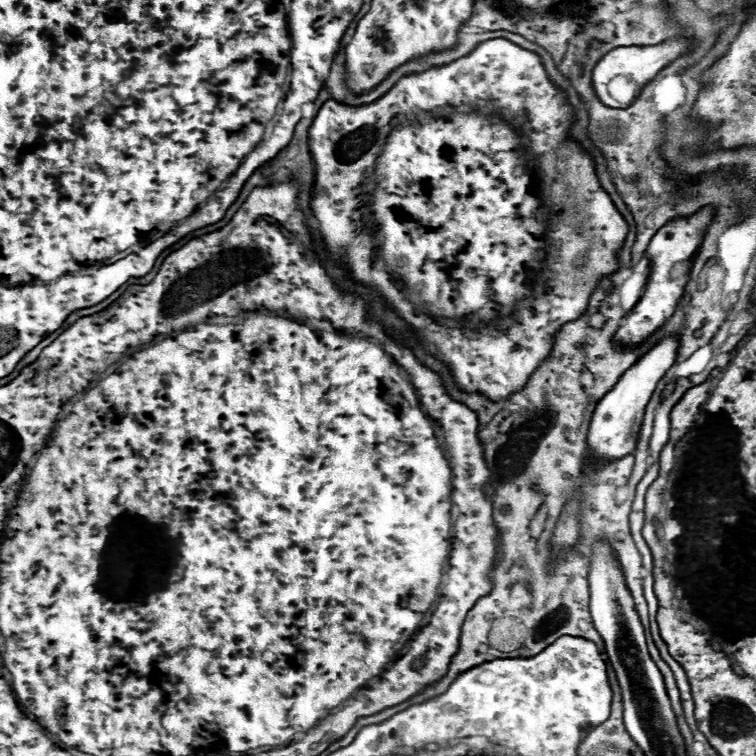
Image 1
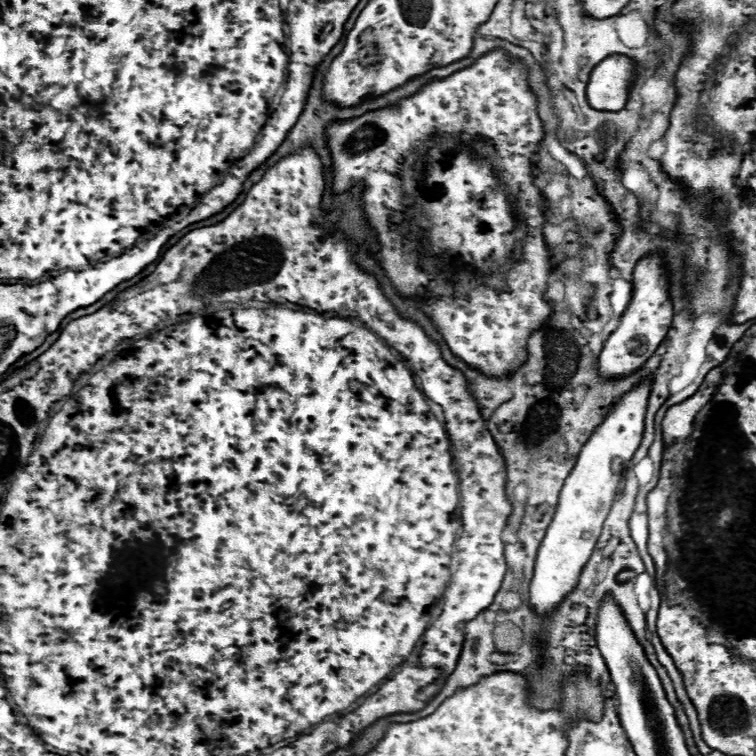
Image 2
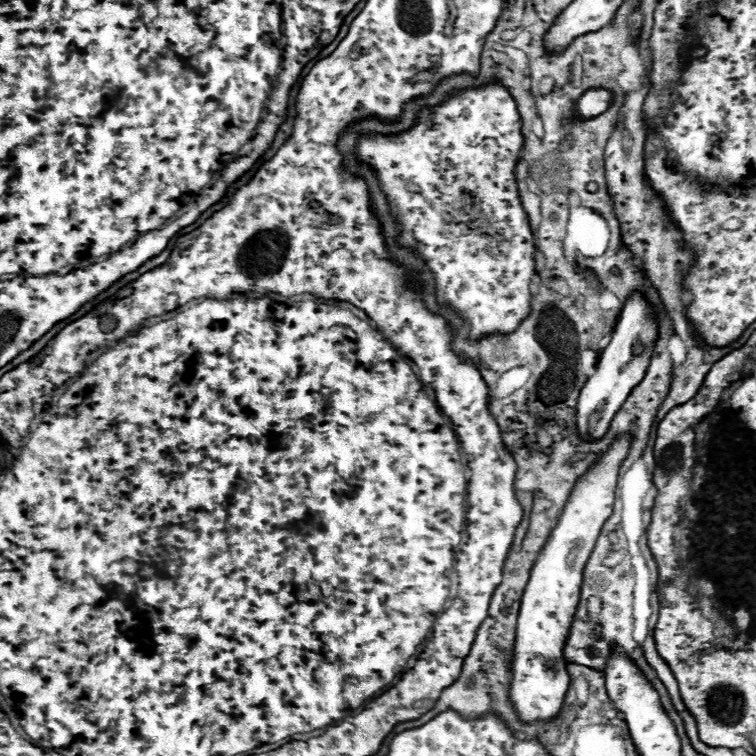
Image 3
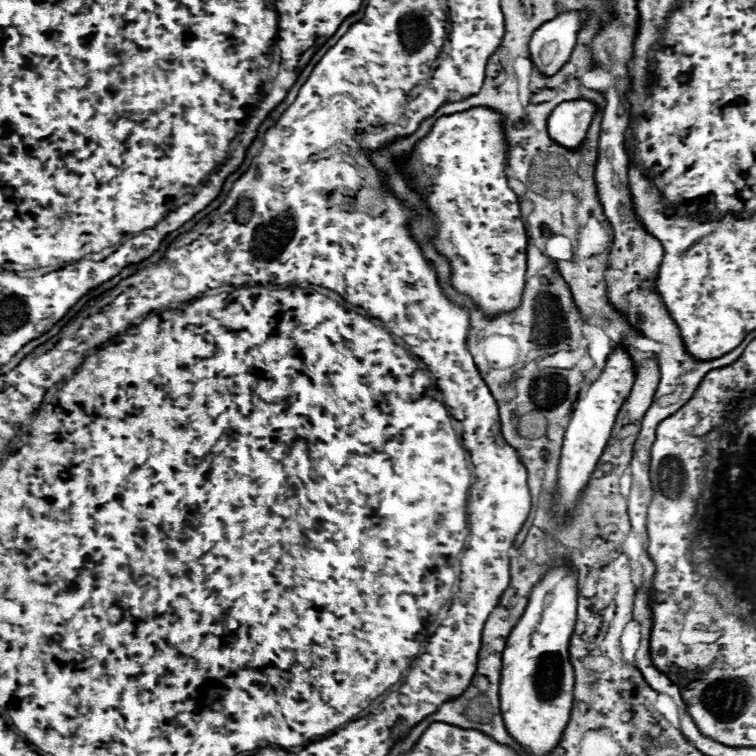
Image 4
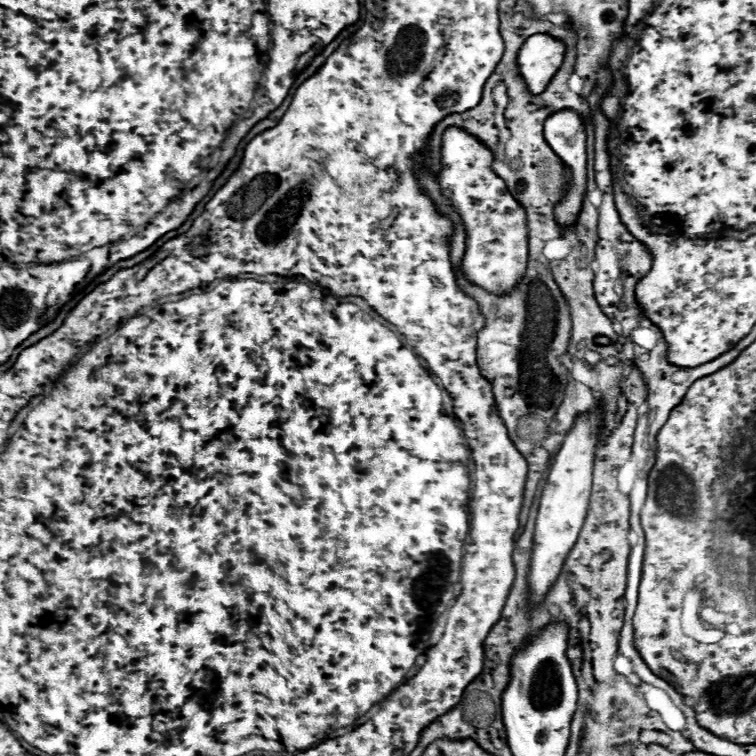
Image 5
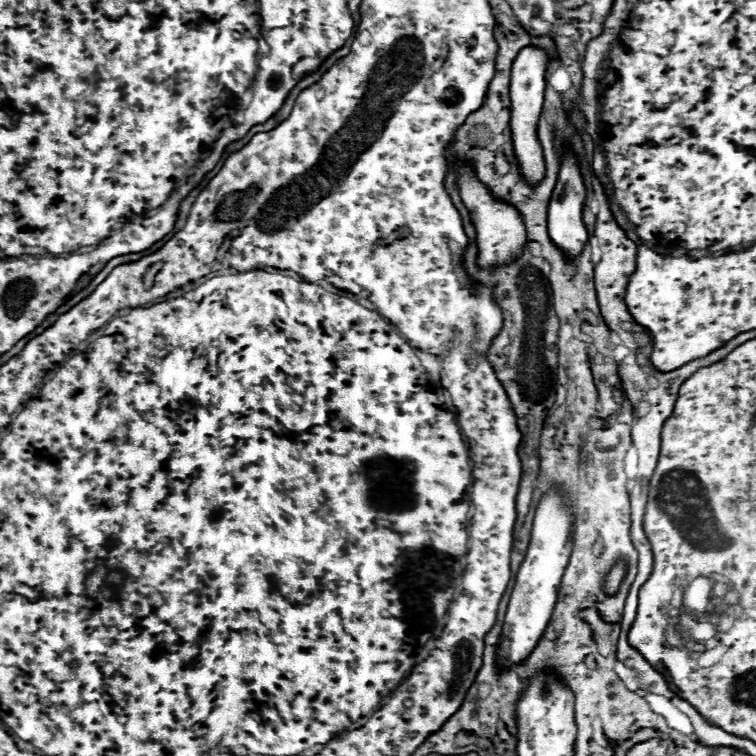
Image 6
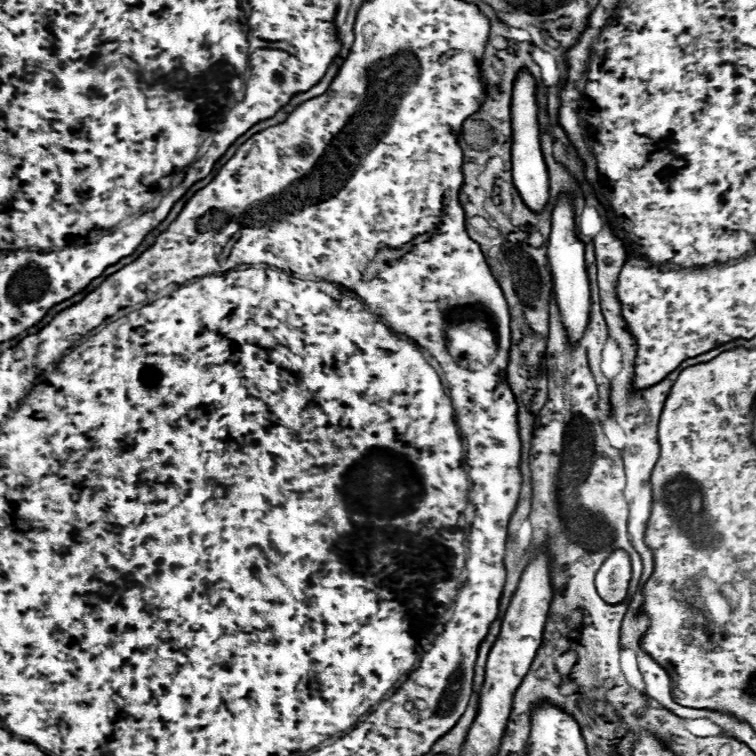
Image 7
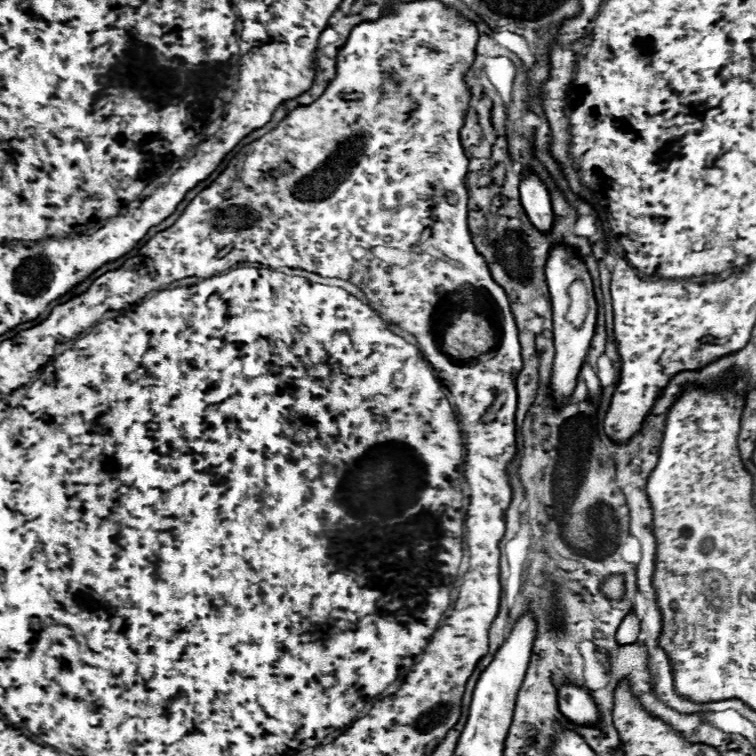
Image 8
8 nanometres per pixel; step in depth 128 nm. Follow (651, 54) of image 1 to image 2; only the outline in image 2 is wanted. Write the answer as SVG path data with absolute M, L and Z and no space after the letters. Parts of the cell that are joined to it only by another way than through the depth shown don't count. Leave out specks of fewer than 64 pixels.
M626 56L604 58L590 74L586 88L588 104L596 110L606 112L622 110L628 98L632 74L632 60L628 60Z

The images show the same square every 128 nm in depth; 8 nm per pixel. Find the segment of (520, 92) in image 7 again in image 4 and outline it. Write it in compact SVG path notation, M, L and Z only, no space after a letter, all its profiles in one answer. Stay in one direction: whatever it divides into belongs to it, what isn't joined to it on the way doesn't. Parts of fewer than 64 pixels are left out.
M564 12L534 30L528 42L528 52L538 72L554 76L568 62L584 20L586 12Z

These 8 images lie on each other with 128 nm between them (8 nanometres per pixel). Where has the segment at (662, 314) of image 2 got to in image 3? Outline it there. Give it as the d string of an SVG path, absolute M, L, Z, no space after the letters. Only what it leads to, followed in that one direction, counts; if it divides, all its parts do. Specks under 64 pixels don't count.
M634 292L626 302L626 306L622 308L612 340L602 352L594 374L580 390L580 398L576 404L576 428L582 440L600 440L606 436L612 418L628 398L628 392L632 392L632 388L640 384L640 380L644 378L652 358L656 336L658 336L658 326L654 322L654 308L642 298L640 292Z

